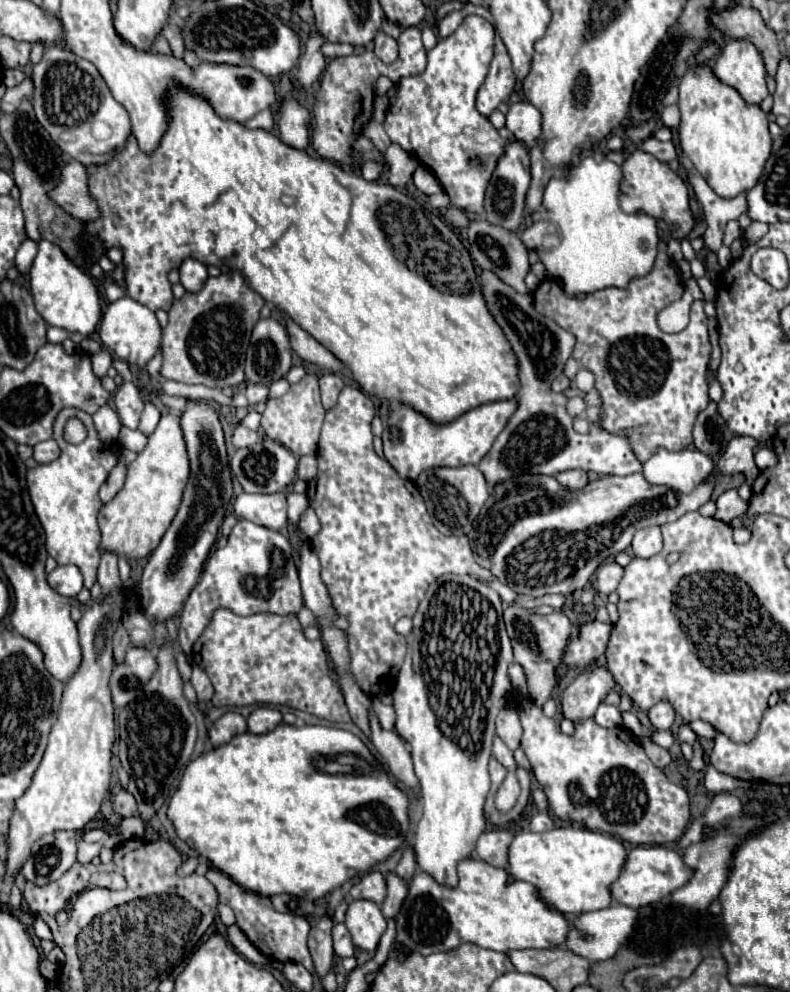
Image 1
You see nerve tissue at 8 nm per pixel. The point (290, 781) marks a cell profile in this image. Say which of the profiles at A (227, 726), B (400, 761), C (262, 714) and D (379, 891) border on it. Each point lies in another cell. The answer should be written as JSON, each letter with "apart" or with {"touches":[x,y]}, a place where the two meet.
{"A":{"touches":[232,736]},"B":{"touches":[385,768]},"C":{"touches":[264,732]},"D":{"touches":[364,872]}}

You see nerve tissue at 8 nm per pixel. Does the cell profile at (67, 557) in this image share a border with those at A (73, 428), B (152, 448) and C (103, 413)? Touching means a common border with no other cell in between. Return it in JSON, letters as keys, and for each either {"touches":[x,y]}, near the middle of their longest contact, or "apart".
{"A":{"touches":[84,427]},"B":{"touches":[98,529]},"C":{"touches":[97,432]}}

